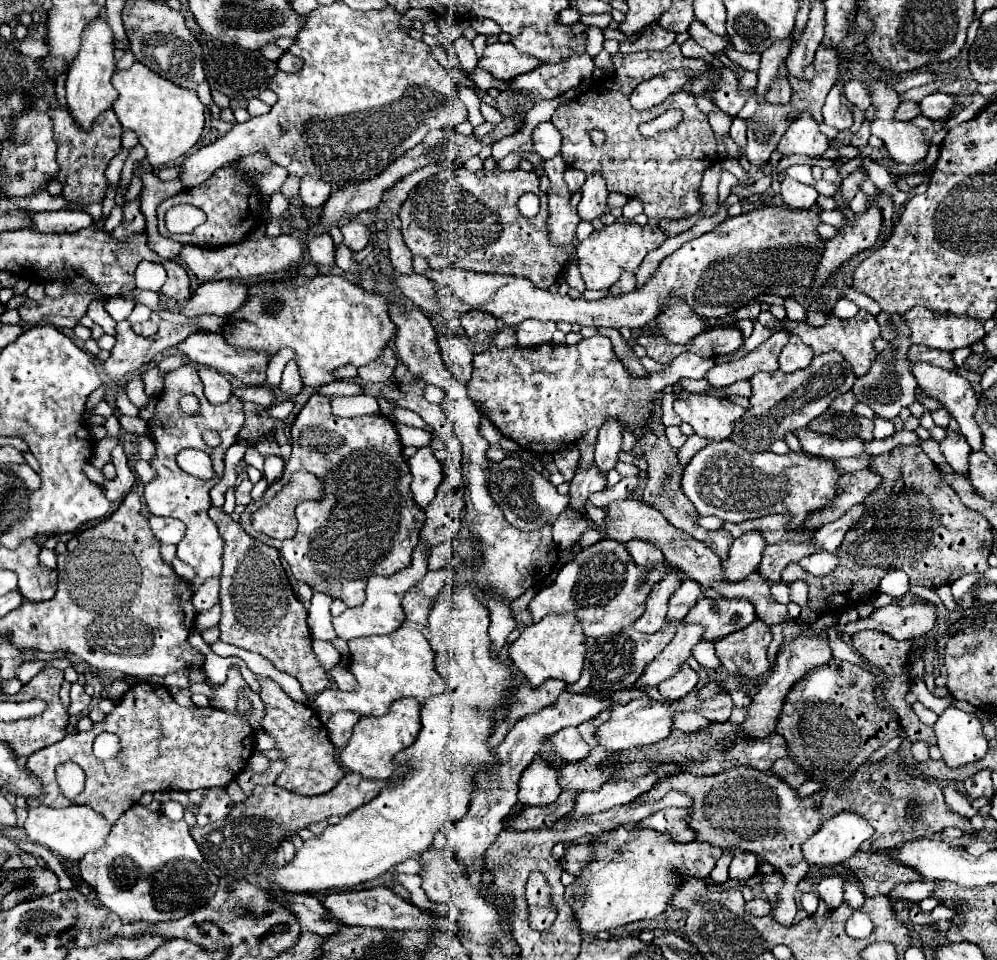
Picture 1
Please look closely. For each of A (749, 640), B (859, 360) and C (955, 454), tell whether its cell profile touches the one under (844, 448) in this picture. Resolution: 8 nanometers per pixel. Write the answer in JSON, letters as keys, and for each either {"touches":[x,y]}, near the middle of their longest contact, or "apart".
{"A":"apart","B":"apart","C":"apart"}

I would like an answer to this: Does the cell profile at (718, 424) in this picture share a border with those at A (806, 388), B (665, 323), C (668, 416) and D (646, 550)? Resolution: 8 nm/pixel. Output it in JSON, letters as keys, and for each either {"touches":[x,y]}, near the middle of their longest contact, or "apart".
{"A":{"touches":[737,422]},"B":"apart","C":{"touches":[676,412]},"D":"apart"}

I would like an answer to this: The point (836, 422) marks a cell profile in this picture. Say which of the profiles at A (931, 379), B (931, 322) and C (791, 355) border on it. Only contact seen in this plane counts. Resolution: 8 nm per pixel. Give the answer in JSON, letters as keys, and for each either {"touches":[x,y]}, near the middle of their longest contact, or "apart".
{"A":"apart","B":"apart","C":"apart"}

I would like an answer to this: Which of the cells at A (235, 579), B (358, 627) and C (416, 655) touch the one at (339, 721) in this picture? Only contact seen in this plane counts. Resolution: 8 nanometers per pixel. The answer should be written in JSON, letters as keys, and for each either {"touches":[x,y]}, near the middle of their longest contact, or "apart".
{"A":"apart","B":"apart","C":{"touches":[347,711]}}

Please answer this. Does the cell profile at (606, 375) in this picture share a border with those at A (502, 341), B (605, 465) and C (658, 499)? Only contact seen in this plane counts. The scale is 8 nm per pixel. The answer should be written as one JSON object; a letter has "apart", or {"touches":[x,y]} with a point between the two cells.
{"A":{"touches":[504,348]},"B":{"touches":[615,418]},"C":{"touches":[641,421]}}

